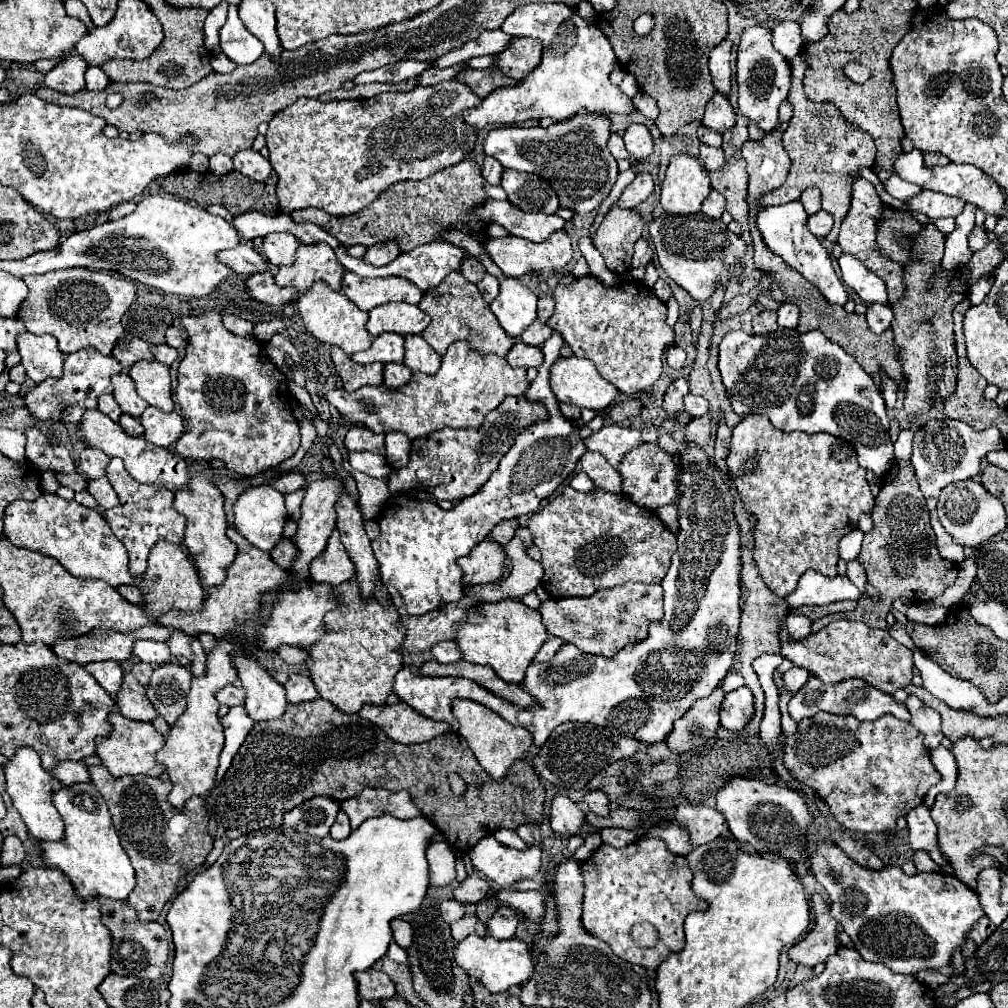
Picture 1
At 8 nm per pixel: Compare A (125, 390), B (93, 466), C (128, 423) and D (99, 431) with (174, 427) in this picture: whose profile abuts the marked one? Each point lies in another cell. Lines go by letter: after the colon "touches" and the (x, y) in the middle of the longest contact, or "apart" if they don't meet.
A: touches (143, 411)
B: apart
C: touches (142, 426)
D: touches (153, 443)

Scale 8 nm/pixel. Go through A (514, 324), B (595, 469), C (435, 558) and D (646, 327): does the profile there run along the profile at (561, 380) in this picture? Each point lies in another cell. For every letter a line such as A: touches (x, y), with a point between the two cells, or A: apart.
A: apart
B: apart
C: touches (549, 380)
D: touches (598, 371)

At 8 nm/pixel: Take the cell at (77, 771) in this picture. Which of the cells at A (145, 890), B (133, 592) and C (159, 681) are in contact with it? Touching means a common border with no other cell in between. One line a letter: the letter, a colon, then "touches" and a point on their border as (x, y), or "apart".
A: touches (89, 774)
B: apart
C: apart

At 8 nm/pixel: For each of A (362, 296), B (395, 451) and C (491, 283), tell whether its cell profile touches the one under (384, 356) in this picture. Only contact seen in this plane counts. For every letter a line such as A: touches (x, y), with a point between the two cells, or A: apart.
A: apart
B: apart
C: apart

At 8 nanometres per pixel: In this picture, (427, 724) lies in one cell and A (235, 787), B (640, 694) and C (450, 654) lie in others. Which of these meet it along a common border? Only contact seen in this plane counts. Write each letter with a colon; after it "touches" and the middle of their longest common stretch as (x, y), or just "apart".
A: touches (392, 739)
B: touches (425, 715)
C: apart

